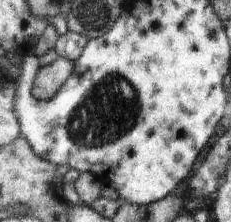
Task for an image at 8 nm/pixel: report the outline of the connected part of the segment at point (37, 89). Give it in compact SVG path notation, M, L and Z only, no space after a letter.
M58 57L48 65L38 66L31 88L33 97L45 101L56 96L58 89L64 86L73 72L73 66L73 61L64 57Z

